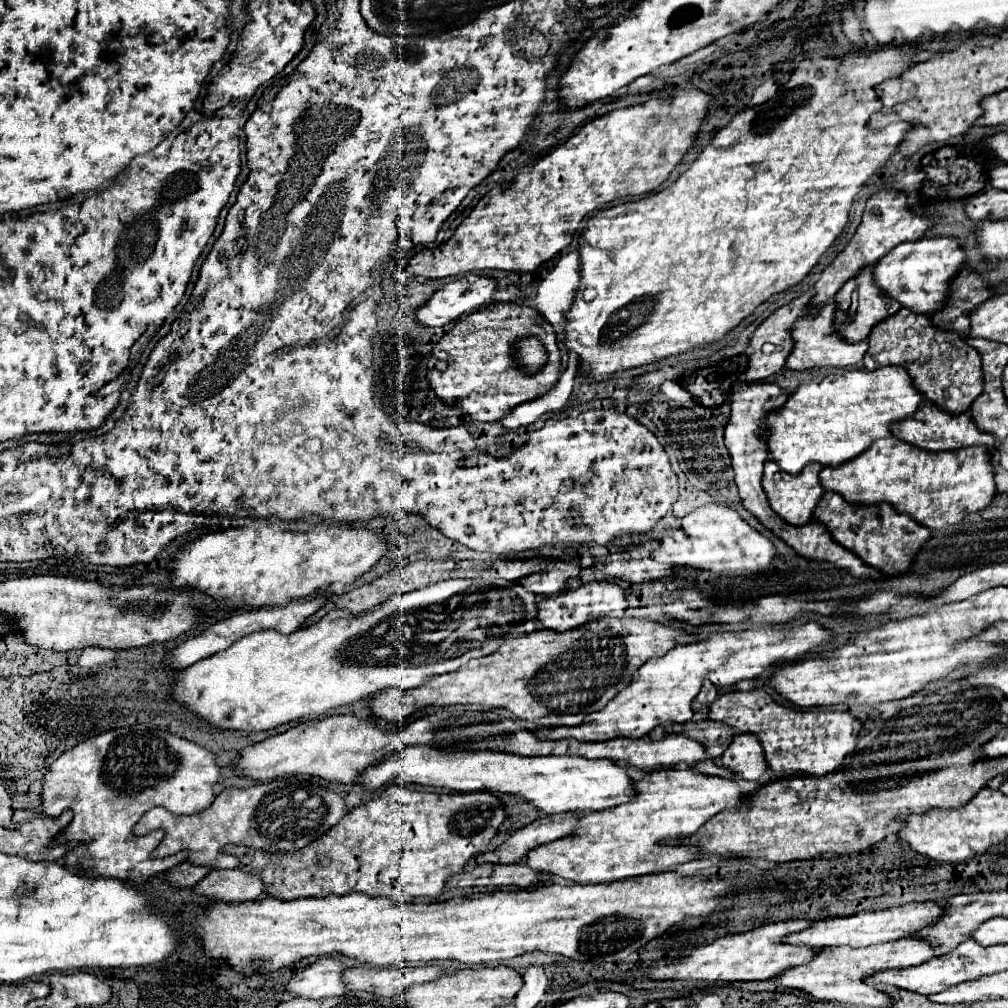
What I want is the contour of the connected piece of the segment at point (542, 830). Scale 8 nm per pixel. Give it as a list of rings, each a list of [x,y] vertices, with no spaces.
[[[554,814],[554,816],[544,816],[534,820],[532,824],[516,830],[498,850],[498,862],[500,864],[510,864],[510,862],[520,862],[528,850],[558,840],[564,836],[574,824],[578,824],[580,814]]]

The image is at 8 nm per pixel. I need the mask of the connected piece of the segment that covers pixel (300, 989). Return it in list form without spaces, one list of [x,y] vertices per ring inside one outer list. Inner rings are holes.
[[[320,958],[312,966],[294,972],[290,982],[286,984],[286,992],[312,1000],[342,996],[346,990],[346,986],[342,984],[342,972],[344,968],[340,966],[340,962],[332,958]]]

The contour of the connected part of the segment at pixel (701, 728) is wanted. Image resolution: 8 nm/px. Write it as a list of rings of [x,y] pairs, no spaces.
[[[706,720],[706,722],[688,722],[682,724],[682,728],[692,728],[688,732],[684,732],[688,738],[700,742],[706,748],[706,754],[712,760],[718,760],[724,754],[724,748],[732,742],[734,732],[730,730],[728,724],[724,722],[714,722],[714,720]]]

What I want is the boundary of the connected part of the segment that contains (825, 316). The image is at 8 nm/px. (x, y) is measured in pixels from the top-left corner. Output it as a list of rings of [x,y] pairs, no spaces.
[[[834,302],[822,306],[820,314],[816,318],[800,318],[794,324],[792,336],[794,336],[794,350],[788,356],[786,368],[790,370],[806,370],[806,368],[822,368],[822,366],[852,366],[860,362],[868,350],[868,342],[856,342],[848,344],[838,334],[834,334],[832,328],[834,320]]]

